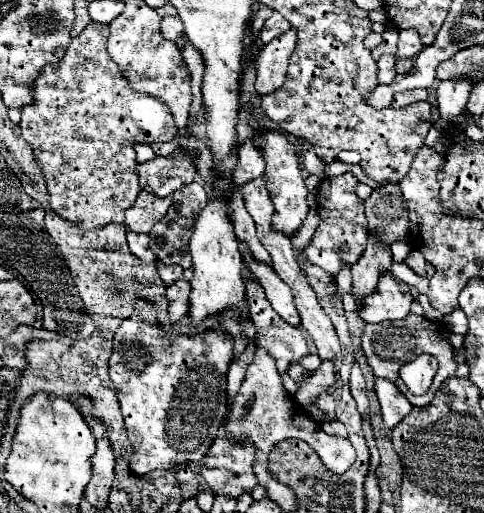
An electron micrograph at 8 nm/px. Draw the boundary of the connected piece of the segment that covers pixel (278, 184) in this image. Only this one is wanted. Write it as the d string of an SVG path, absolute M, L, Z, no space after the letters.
M277 132L257 134L255 144L259 144L259 148L263 148L263 154L265 154L265 160L267 160L265 180L267 180L269 196L275 204L273 228L281 228L285 236L293 238L297 234L297 230L303 226L305 216L309 212L307 188L305 188L305 182L303 182L303 174L301 174L301 168L299 168L295 146L291 144L291 140L285 134L277 134Z

